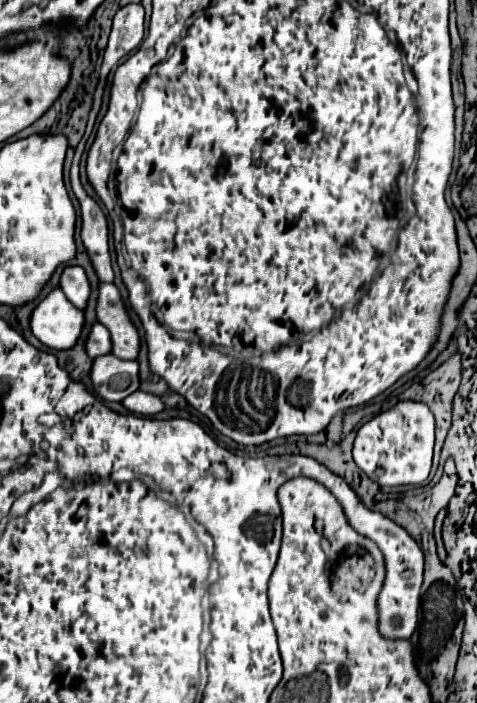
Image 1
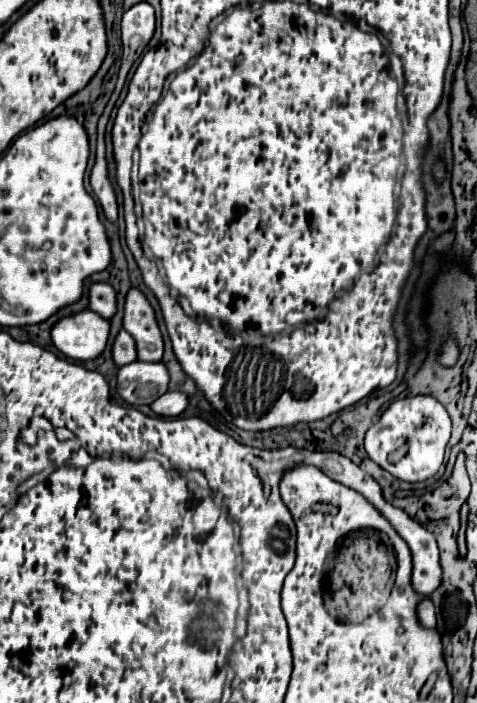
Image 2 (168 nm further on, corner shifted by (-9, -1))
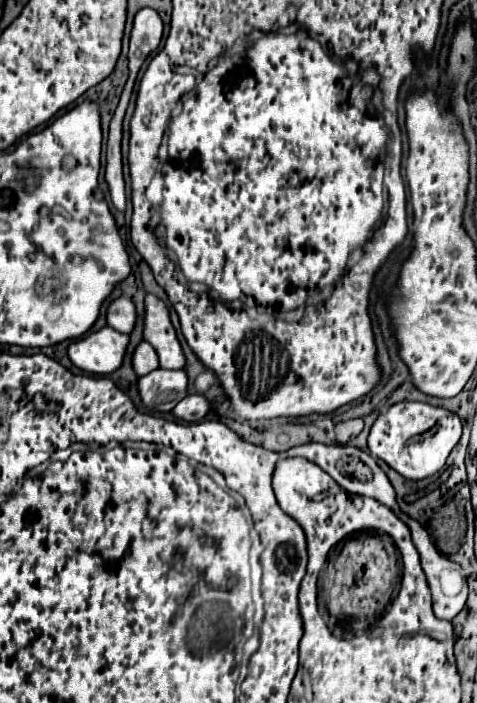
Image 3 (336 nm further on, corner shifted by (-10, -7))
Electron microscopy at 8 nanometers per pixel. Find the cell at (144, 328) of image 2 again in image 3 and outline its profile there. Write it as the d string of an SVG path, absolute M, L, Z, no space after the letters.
M154 294L146 296L146 318L144 318L144 340L150 342L160 358L160 368L182 370L186 366L186 356L182 352L180 340L170 320L170 312Z

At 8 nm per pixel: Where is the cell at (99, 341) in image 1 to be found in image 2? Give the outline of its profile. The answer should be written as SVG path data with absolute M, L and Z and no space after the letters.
M121 330L115 340L113 340L113 348L111 348L111 356L113 356L113 362L117 366L125 366L133 360L137 360L137 350L135 350L135 342L133 338L129 336L129 332Z

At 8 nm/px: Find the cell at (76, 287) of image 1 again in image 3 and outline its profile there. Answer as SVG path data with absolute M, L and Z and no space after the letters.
M120 296L118 300L114 300L108 308L108 326L122 332L122 334L130 334L136 326L136 308L134 302L126 296Z

